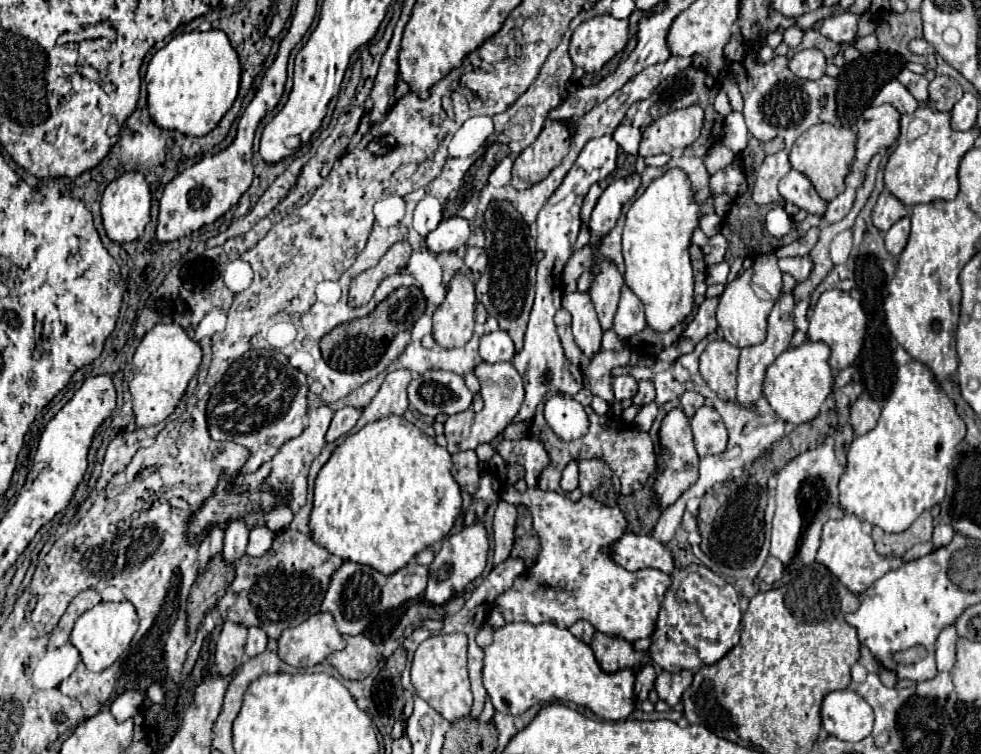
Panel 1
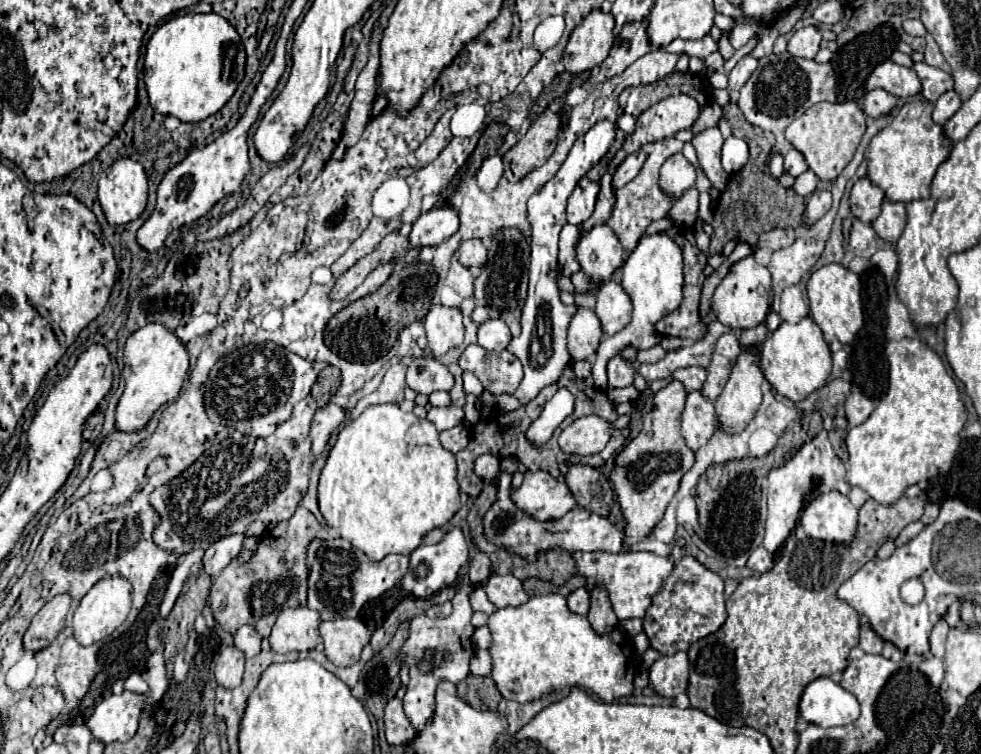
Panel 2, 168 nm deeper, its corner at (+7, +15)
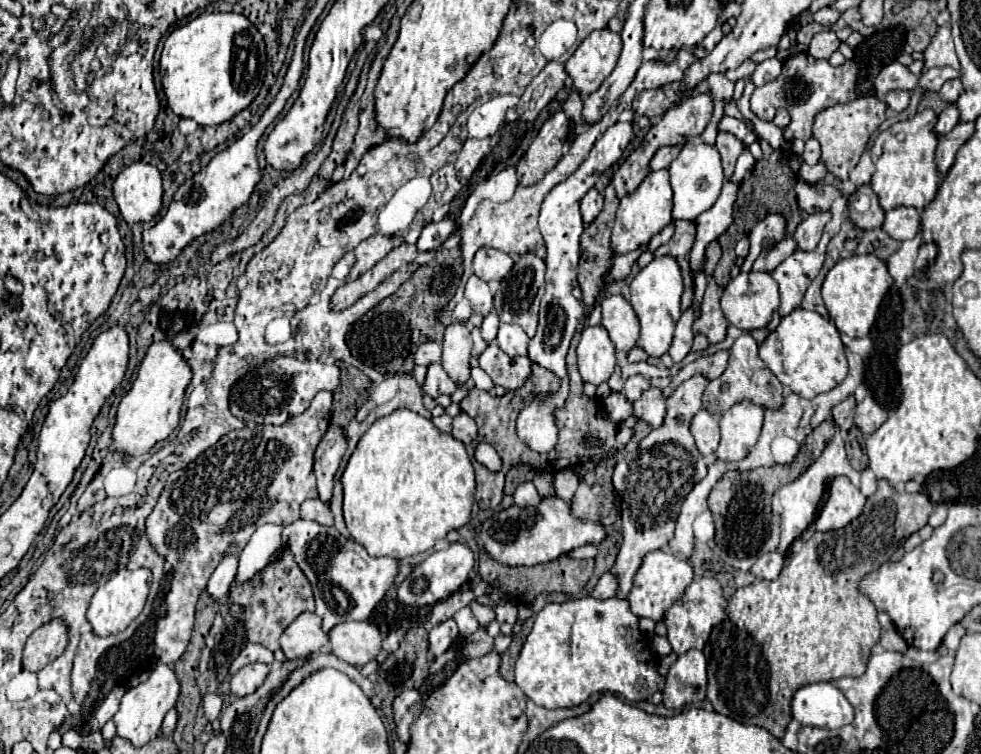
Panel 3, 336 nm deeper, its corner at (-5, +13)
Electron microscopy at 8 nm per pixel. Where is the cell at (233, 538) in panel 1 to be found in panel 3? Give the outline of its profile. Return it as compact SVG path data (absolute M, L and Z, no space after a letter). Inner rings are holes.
M236 555L224 557L224 561L216 567L216 571L212 573L212 577L210 577L210 581L208 581L208 587L206 587L208 595L210 595L214 601L218 601L218 599L222 599L222 597L228 595L230 583L232 583L234 577L236 577L236 569L238 569L238 557L236 557Z

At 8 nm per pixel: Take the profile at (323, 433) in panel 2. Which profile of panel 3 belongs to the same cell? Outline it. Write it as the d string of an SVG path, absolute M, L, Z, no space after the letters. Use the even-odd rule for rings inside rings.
M330 425L314 453L314 475L318 481L318 497L324 503L328 503L332 499L334 475L340 467L344 453L346 453L344 431L340 427Z

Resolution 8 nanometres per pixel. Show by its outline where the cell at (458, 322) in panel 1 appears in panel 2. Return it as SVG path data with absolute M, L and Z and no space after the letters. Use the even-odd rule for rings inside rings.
M432 305L424 319L424 327L428 337L428 347L434 353L434 357L444 355L448 349L460 345L460 341L464 339L462 313L456 307Z

